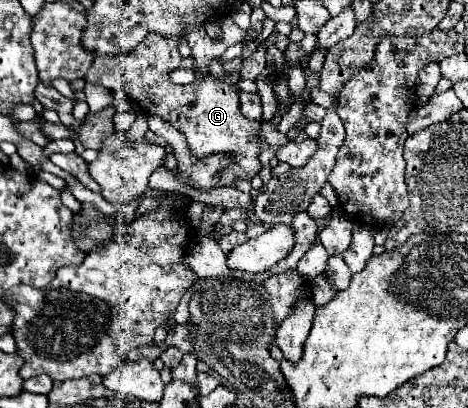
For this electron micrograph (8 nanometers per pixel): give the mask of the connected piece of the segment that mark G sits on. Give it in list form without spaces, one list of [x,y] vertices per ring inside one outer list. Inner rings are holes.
[[[148,33],[146,39],[126,55],[96,57],[84,79],[88,83],[126,93],[128,101],[138,113],[158,115],[170,121],[178,131],[186,135],[190,151],[196,157],[206,157],[210,153],[242,155],[236,157],[236,163],[230,165],[228,171],[222,171],[222,187],[234,187],[236,179],[252,179],[254,173],[260,171],[260,145],[254,143],[254,131],[258,131],[258,121],[250,121],[240,113],[238,87],[230,85],[228,81],[220,81],[212,73],[204,75],[192,85],[174,85],[170,81],[170,73],[178,69],[182,61],[178,53],[178,41],[178,37],[168,39],[158,33]]]

